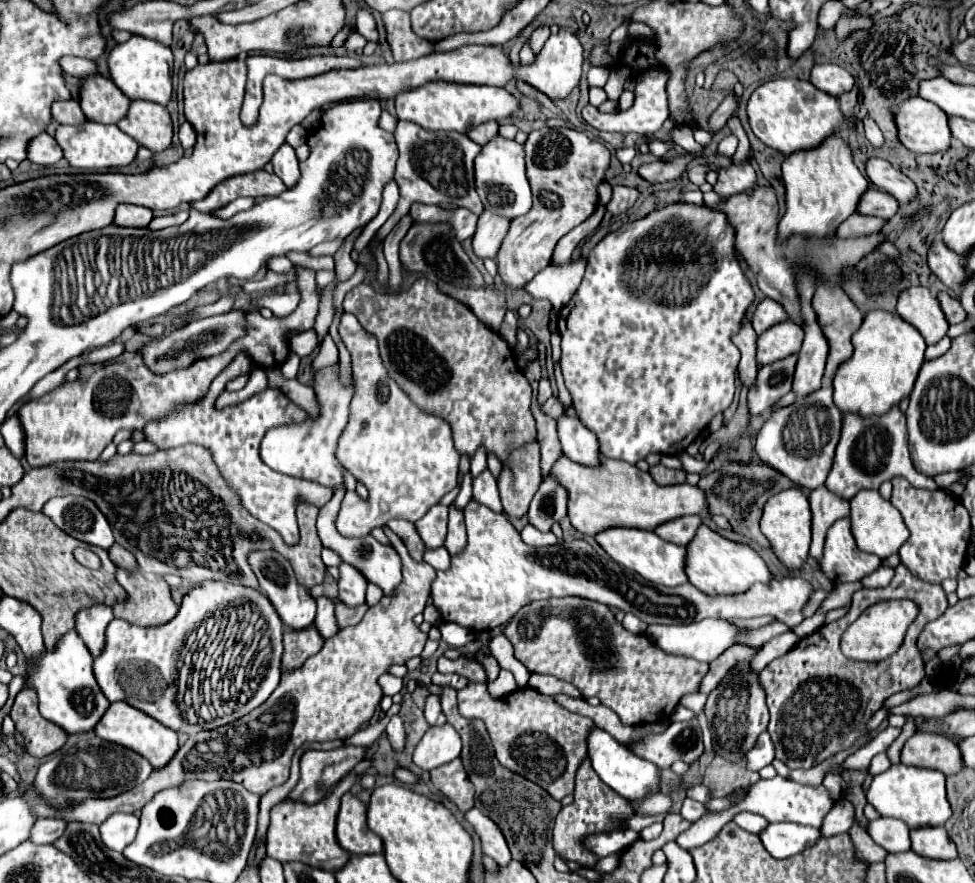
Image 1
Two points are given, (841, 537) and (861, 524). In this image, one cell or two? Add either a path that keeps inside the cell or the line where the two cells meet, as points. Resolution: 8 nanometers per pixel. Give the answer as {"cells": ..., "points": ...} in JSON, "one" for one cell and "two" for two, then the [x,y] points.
{"cells":"two","points":[[849,517],[851,532],[858,549],[861,549],[864,553],[878,556],[883,560]]}

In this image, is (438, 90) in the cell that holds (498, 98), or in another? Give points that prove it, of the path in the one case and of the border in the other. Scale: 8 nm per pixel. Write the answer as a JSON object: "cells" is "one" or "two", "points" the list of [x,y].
{"cells":"one","points":[[491,97],[466,98]]}

